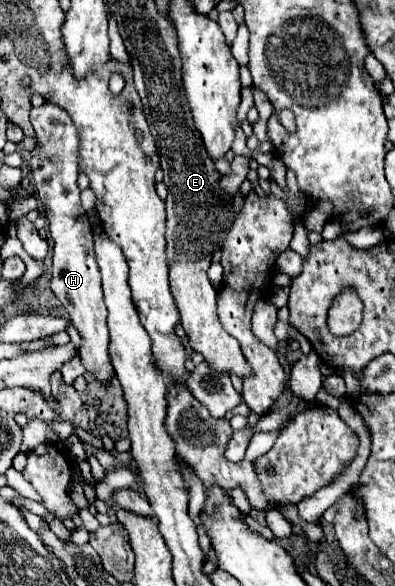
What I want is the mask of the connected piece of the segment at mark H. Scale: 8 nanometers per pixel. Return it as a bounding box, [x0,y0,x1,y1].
[30,102,114,386]

